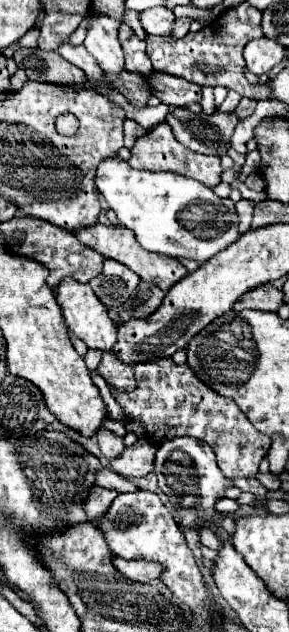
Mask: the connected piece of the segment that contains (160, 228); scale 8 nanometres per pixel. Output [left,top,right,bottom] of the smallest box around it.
[94,156,238,264]

